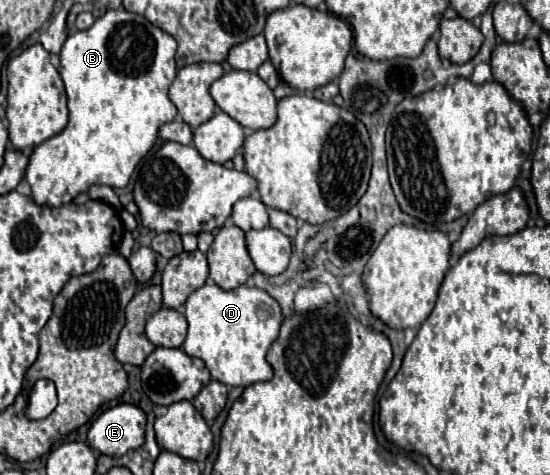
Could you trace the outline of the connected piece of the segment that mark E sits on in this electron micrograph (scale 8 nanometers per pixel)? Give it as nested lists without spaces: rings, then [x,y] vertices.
[[[117,404],[99,414],[91,424],[87,442],[101,454],[119,458],[127,450],[135,450],[145,442],[147,416],[133,404]]]

